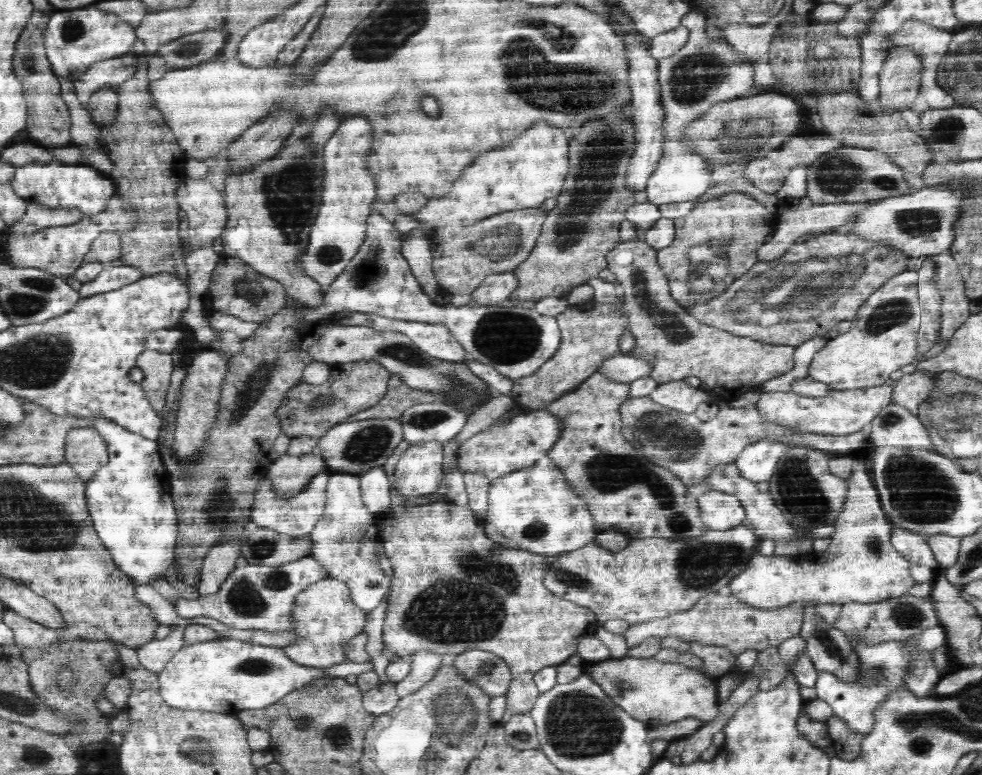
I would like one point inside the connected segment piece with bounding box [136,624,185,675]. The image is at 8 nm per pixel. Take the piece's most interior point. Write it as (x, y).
(154, 656)

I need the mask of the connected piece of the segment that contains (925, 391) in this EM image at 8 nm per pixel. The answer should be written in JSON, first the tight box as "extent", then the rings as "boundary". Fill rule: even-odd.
{"extent":[891,370,933,416],"boundary":[[[907,370],[892,386],[891,402],[917,416],[921,404],[925,403],[931,394],[932,384],[933,376],[922,371]]]}

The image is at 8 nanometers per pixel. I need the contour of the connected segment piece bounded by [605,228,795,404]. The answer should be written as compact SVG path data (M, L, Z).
M637 228L635 238L620 242L606 253L607 268L622 285L622 313L636 336L638 348L633 354L654 363L650 378L667 384L687 376L697 376L706 383L706 391L719 394L728 404L737 393L751 392L766 380L792 370L794 347L762 343L706 325L680 306L671 295L669 280L657 261L657 249L645 239L646 229Z

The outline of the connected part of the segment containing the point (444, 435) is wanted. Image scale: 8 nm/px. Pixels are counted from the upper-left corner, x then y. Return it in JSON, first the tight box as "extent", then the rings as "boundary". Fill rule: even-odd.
{"extent":[396,402,466,445],"boundary":[[[424,402],[406,408],[396,421],[402,425],[402,440],[419,445],[454,438],[466,419],[466,414],[444,402]]]}

